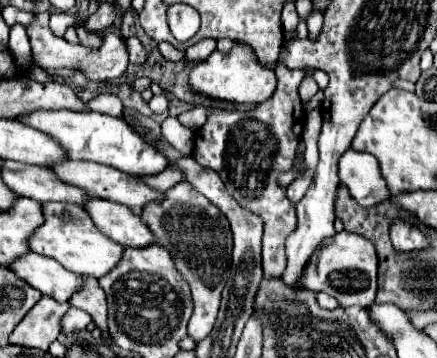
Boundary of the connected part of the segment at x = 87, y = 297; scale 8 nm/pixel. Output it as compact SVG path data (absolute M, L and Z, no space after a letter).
M84 278L84 290L78 290L72 298L70 304L74 308L80 308L92 316L96 326L102 330L102 336L110 342L110 334L106 328L106 294L100 288L96 278Z

